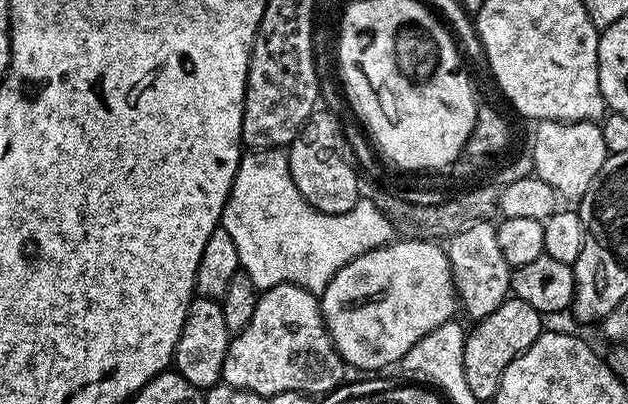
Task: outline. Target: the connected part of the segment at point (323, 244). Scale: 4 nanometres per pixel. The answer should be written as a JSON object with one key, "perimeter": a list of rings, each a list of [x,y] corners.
{"perimeter":[[[282,149],[252,150],[240,157],[237,176],[223,209],[221,229],[233,236],[233,244],[237,244],[239,265],[259,292],[286,282],[304,286],[312,292],[322,292],[331,283],[331,277],[345,268],[345,264],[378,246],[386,246],[396,237],[389,220],[385,220],[383,213],[366,196],[360,197],[359,203],[344,214],[326,214],[310,206],[305,196],[301,196],[297,184],[293,184],[289,160]]]}

